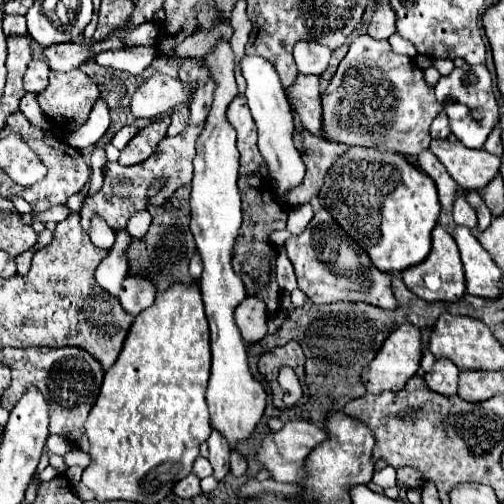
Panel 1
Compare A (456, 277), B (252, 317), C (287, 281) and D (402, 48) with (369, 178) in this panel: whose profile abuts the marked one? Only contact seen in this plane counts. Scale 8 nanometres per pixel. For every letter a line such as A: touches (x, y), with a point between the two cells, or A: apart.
A: touches (425, 256)
B: apart
C: apart
D: apart

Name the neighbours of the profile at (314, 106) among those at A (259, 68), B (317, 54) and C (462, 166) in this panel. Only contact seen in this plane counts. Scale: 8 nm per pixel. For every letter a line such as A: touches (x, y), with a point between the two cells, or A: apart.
A: touches (287, 98)
B: touches (308, 74)
C: apart

